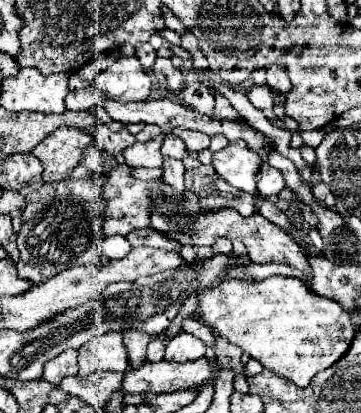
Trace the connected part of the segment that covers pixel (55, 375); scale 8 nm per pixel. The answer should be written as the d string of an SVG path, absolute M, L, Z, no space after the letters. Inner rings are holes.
M69 349L65 353L61 353L59 357L51 359L49 363L45 363L45 371L43 371L43 379L49 383L59 385L63 381L63 377L67 375L77 375L79 365L77 365L77 351Z

